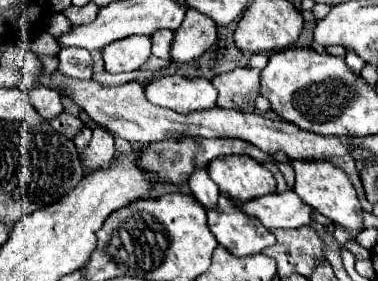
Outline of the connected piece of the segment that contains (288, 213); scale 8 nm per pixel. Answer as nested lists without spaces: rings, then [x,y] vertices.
[[[294,191],[264,195],[264,197],[240,203],[240,207],[248,215],[260,219],[262,225],[268,229],[308,227],[314,221],[314,209],[308,207]]]

